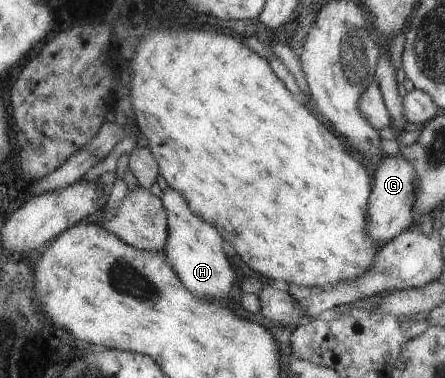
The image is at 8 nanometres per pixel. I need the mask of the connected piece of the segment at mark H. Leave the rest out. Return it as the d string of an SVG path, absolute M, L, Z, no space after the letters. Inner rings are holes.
M167 189L161 194L160 200L168 212L168 239L165 240L162 252L181 284L197 298L213 296L213 300L219 300L227 296L233 282L233 270L223 254L223 240L219 230L196 216L179 192Z

